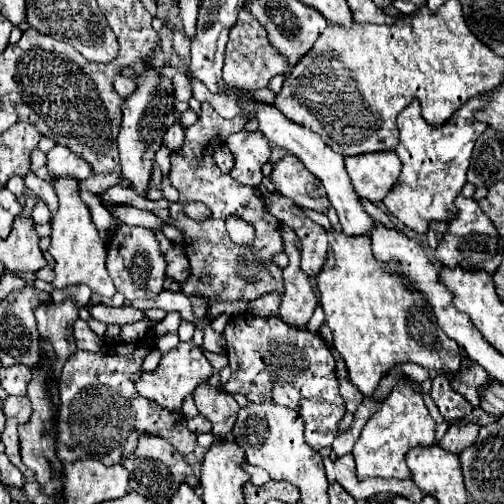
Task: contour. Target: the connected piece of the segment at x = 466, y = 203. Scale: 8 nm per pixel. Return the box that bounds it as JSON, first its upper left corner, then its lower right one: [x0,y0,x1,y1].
[435,194,503,274]

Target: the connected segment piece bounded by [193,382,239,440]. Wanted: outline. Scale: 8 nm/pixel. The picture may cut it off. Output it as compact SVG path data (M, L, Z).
M203 382L195 388L193 400L199 412L207 420L211 420L213 434L217 436L217 440L223 440L223 436L231 434L239 412L239 404L231 394L219 390L217 386L211 386L209 382Z

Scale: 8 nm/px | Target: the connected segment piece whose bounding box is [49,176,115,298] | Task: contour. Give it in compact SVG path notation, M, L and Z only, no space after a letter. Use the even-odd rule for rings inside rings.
M63 176L57 178L55 182L55 194L59 198L59 210L51 222L51 246L49 254L55 258L55 278L53 278L53 288L65 288L73 284L87 284L95 294L111 298L115 294L115 286L111 284L111 278L107 274L105 266L105 244L91 222L91 214L87 204L79 198L79 186L75 178Z

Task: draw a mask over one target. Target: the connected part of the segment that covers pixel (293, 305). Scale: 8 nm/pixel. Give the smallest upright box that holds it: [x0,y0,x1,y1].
[279,244,317,328]

